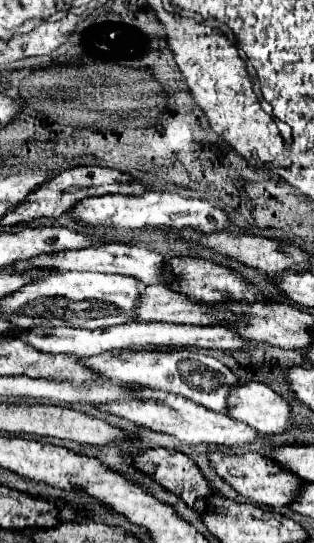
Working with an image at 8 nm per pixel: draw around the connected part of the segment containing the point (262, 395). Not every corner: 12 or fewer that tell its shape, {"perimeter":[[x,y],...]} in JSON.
{"perimeter":[[262,382],[230,394],[230,418],[280,434],[290,406]]}

